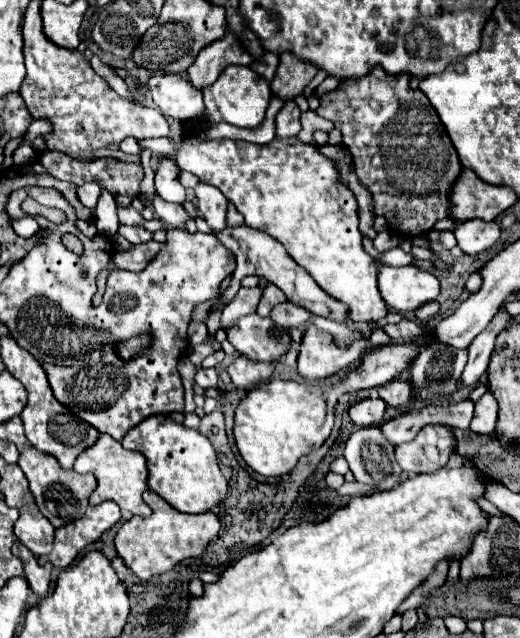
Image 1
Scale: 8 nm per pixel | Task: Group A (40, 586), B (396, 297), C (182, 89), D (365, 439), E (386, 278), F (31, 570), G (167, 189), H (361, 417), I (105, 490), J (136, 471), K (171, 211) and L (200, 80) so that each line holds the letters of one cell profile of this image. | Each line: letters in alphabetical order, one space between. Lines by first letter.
A F
B E
C
D
G
H
I J
K
L

